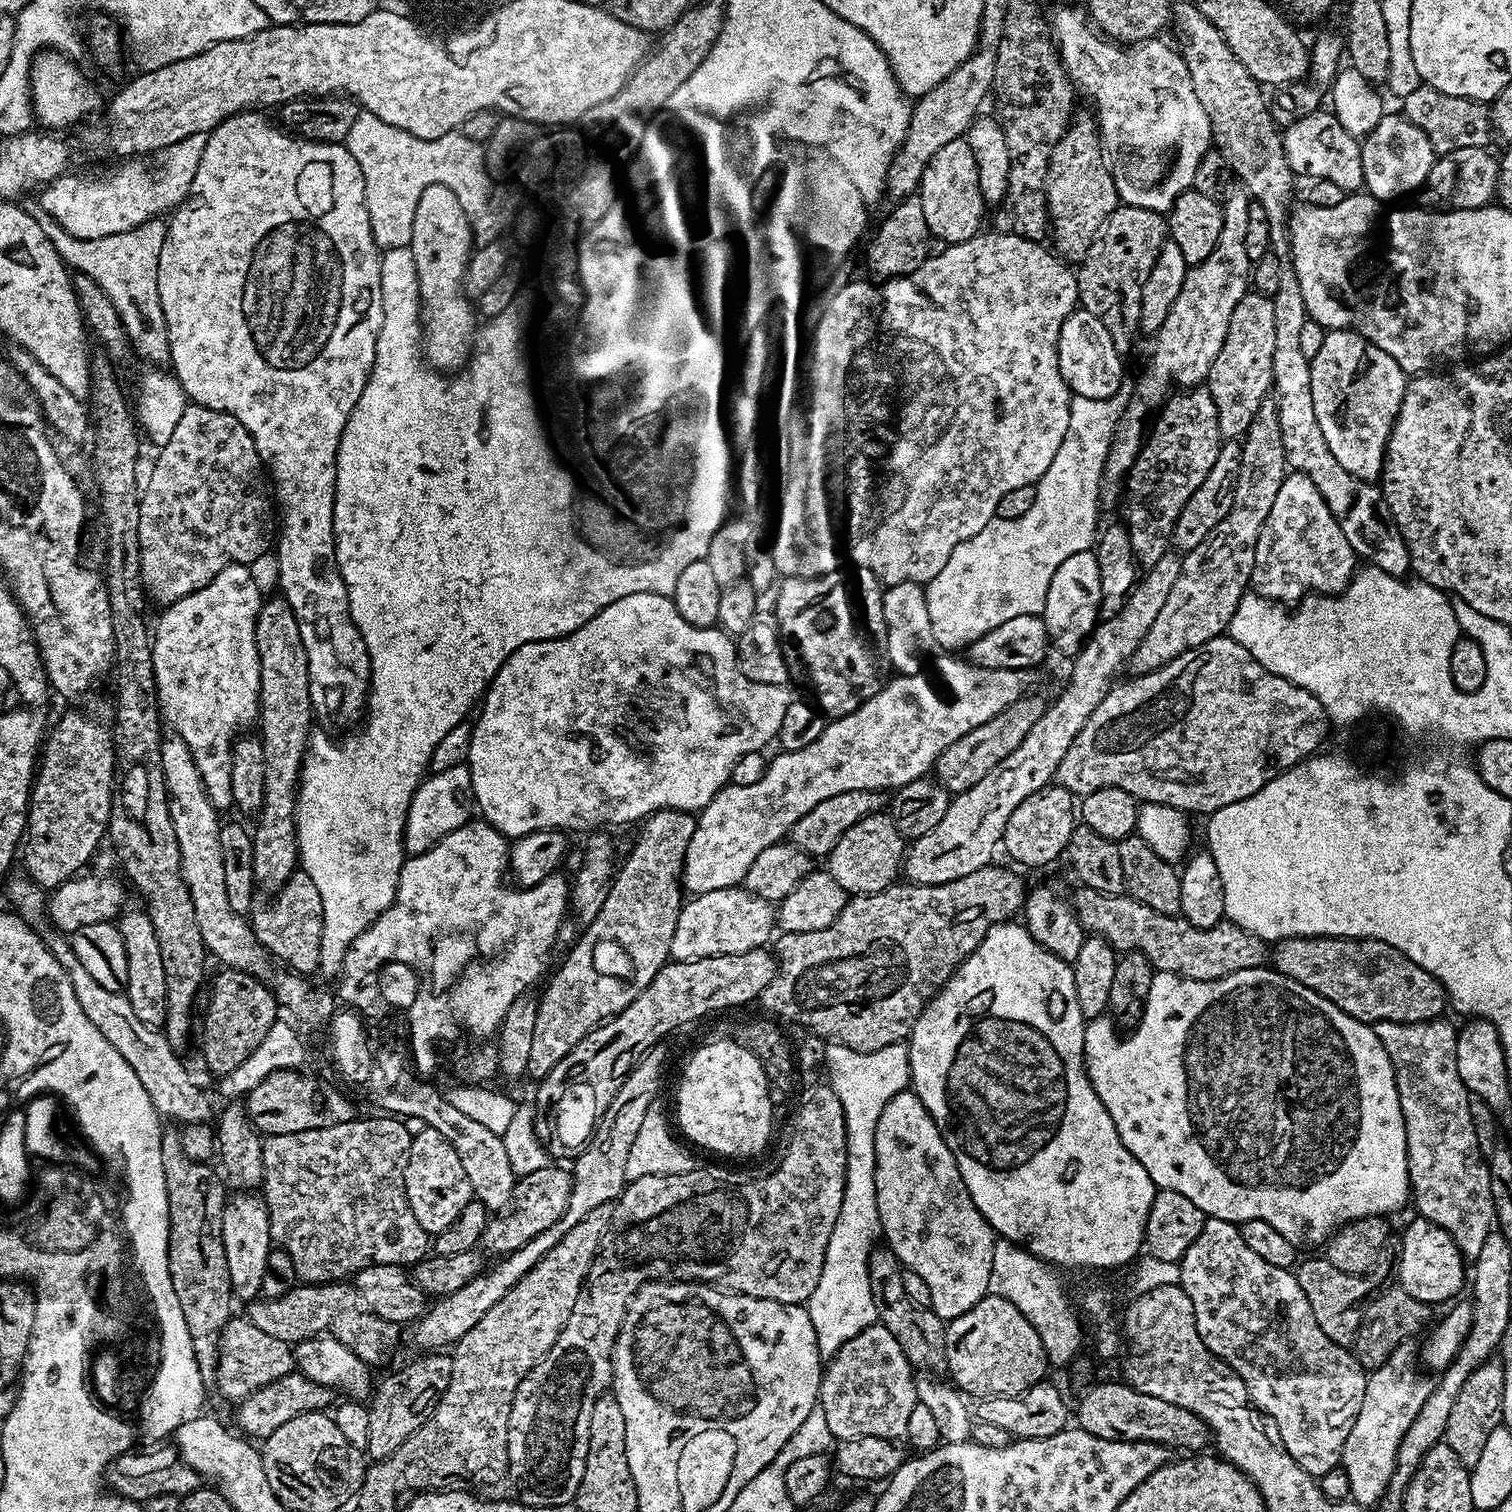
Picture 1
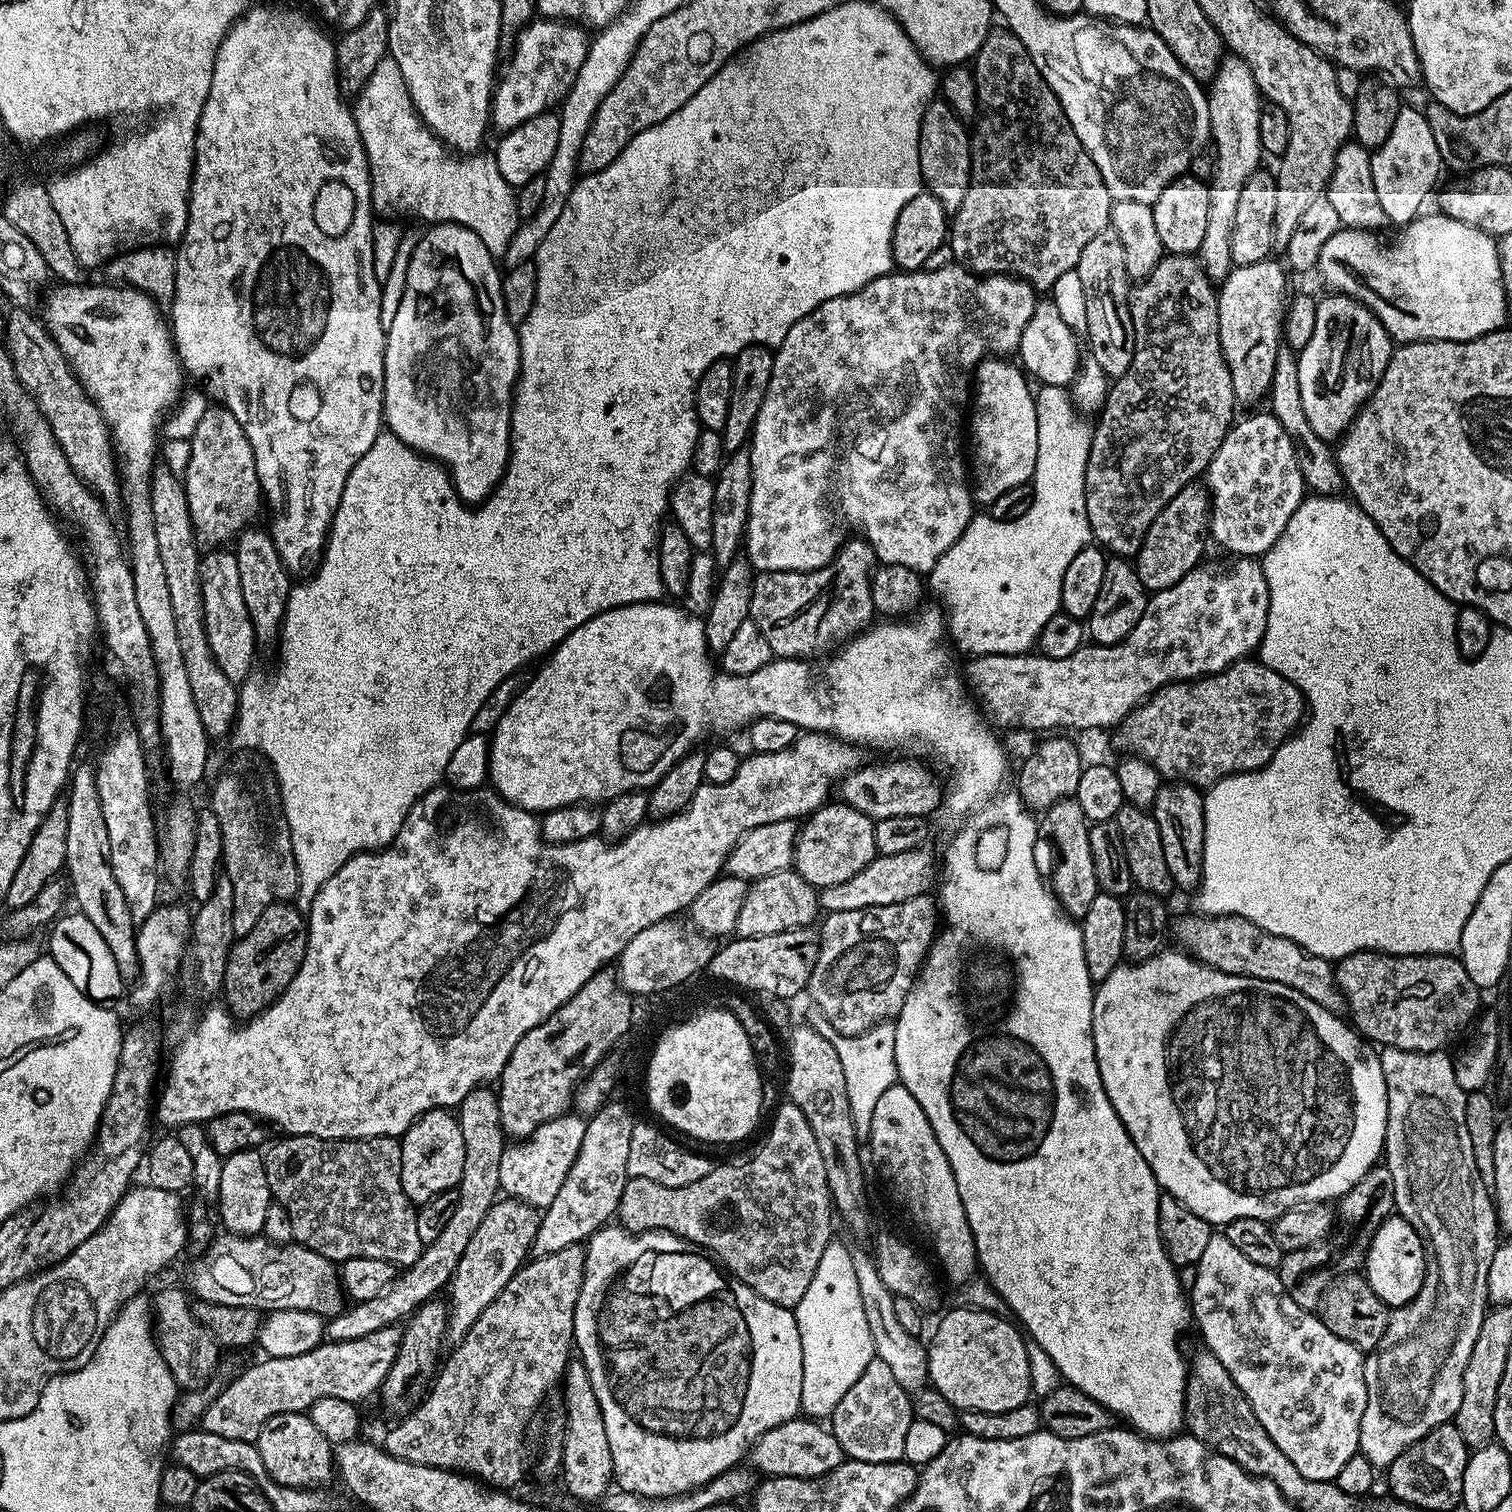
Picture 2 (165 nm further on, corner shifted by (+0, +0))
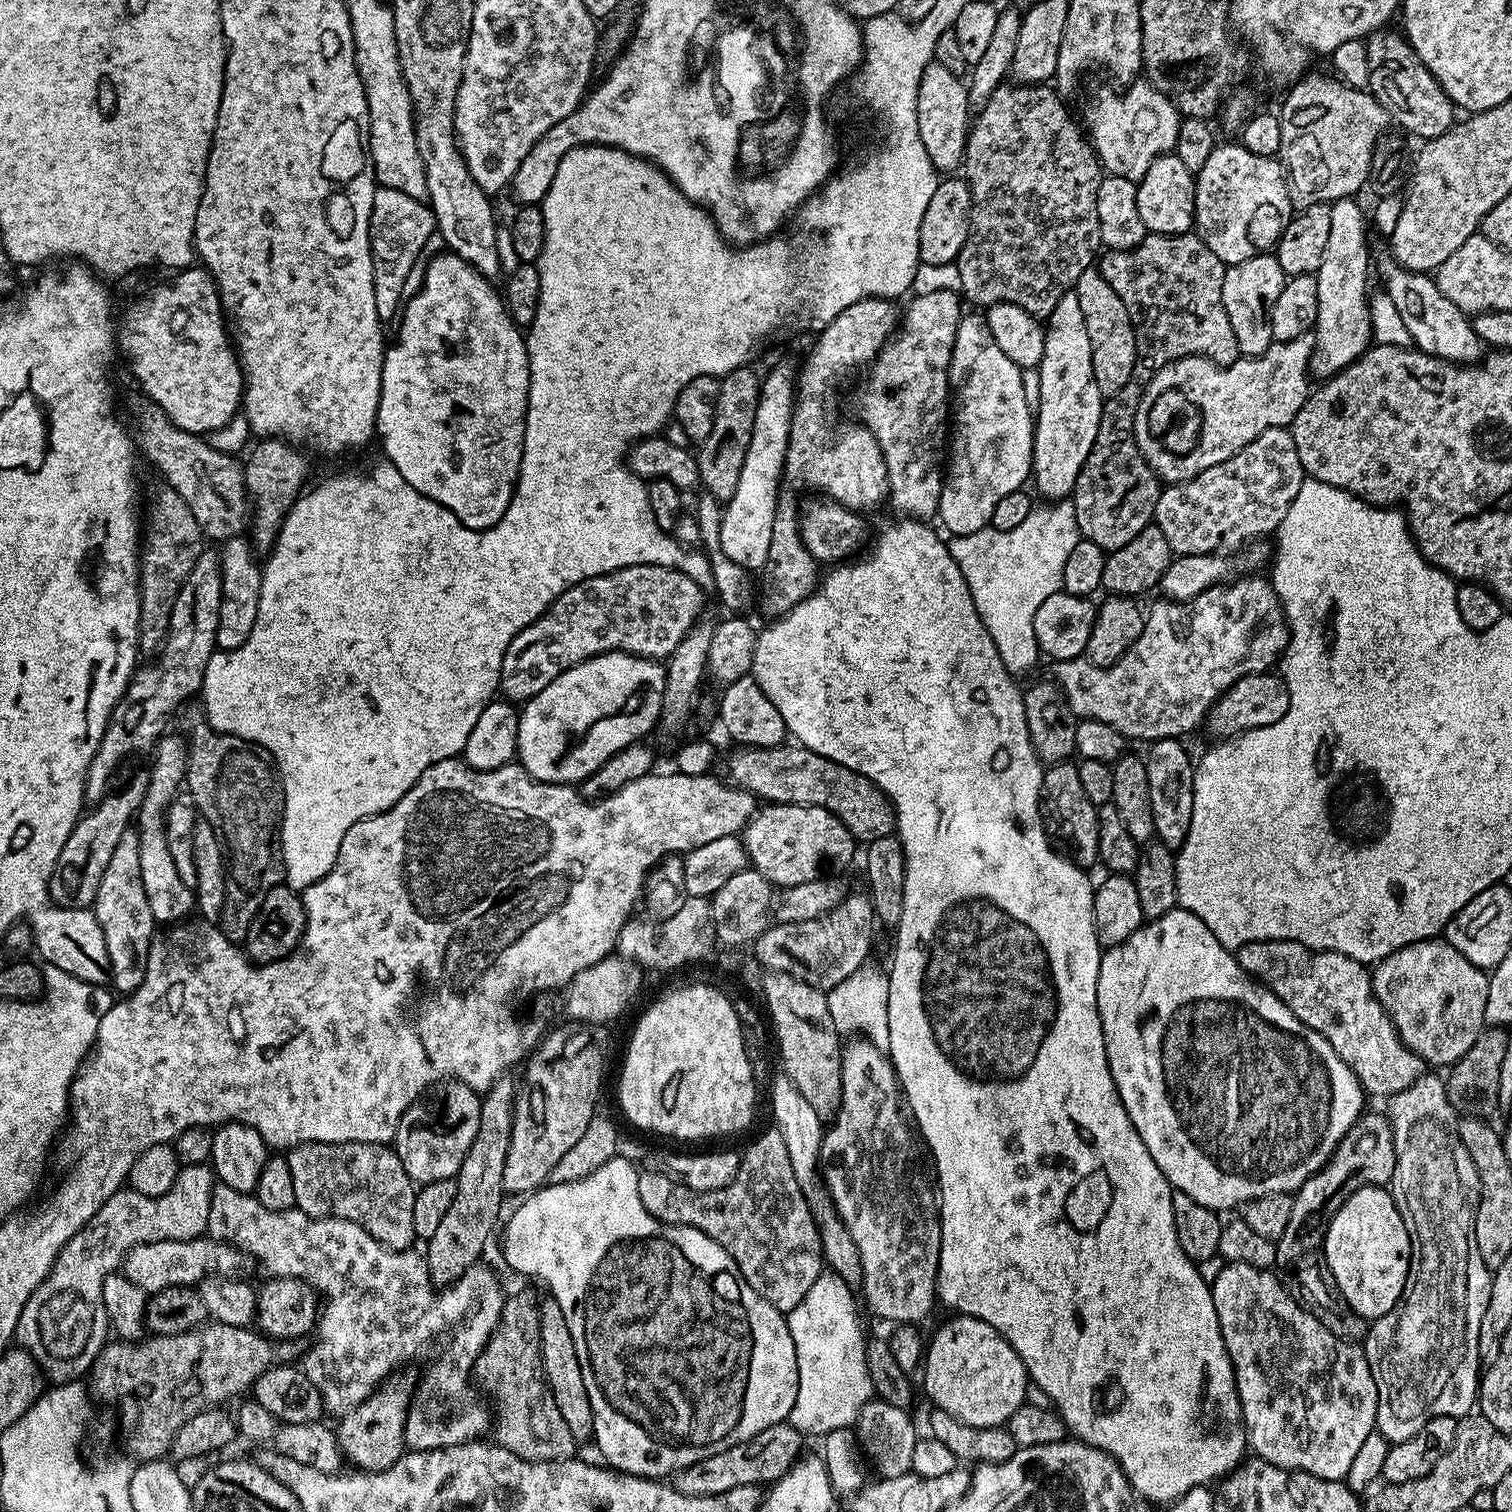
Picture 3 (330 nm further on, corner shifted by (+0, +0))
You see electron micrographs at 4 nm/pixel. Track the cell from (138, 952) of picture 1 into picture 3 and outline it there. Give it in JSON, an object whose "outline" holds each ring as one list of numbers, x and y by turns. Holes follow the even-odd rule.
{"outline":[[205,547,203,554,194,562,194,570,190,570,190,578,178,590,178,598,174,598,174,611,170,613,168,619,168,637,164,640,164,646,160,649,154,662,149,668,137,667,132,681,128,684,124,696,116,703,116,709,112,712,112,717,108,720,106,730,102,734,102,742,90,762,90,770,84,775,84,800,89,805,95,806,105,796,110,781,115,777,118,769,125,763,124,760,131,752,136,752,139,748,155,749,160,743,161,736,165,735,168,719,172,716,172,711,179,704,187,705,192,695,199,693,204,687,206,678,206,662,210,662,213,652,217,651,216,635,218,634,218,614,224,601,224,591,222,590,222,570,220,569,220,553,215,547]]}

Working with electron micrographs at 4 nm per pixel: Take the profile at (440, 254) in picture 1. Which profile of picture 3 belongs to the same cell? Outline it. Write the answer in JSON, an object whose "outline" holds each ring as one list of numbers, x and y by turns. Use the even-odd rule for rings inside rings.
{"outline":[[445,251,443,255,436,256,429,262,420,289,413,294,412,301,408,300,403,305,402,315,398,320,400,329,396,332,396,341,393,344,391,341,390,347,385,351,375,435,378,440,380,436,380,444,388,455,385,456,387,463,393,464,398,474,402,474,402,478,406,478,406,482,410,482,410,486,418,490,418,494,426,494,426,498,446,506,446,510,453,512,464,528,484,532,487,528,495,526,502,518,502,514,506,514,506,506,510,506,512,495,516,493,516,483,520,480,520,463,524,449,524,415,528,409,530,390,528,345,525,333,508,317,501,293,497,289,495,292,488,285,491,284,489,277,483,276,476,268,471,268,462,257,456,256,453,252]]}

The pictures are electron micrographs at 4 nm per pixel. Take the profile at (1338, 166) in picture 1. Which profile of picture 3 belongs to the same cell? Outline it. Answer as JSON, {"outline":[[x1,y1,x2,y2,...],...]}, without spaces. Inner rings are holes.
{"outline":[[1387,258,1380,264,1384,275,1383,291,1387,292,1390,302,1402,317,1406,330,1410,330,1412,344,1431,356,1449,360,1452,364,1478,364,1486,352,1486,345,1474,330,1469,313,1458,310,1442,290,1438,290,1435,279,1422,272,1411,272,1402,268,1395,259]]}

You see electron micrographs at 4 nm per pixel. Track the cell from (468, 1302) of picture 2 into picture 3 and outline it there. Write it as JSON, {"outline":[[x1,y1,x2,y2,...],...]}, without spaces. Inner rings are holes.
{"outline":[[394,1372,358,1406,341,1415,339,1426,336,1426,336,1440,341,1453,353,1463,352,1466,367,1472,381,1472,388,1469,402,1456,406,1450,404,1442,405,1420,408,1417,408,1407,415,1393,416,1380,403,1372]]}

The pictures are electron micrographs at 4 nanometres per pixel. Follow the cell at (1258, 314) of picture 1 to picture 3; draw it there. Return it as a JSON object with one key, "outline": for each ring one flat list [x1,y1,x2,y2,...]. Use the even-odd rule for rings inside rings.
{"outline":[[1272,254,1246,258,1246,262,1238,262,1225,267,1222,278,1222,306,1226,306,1226,318,1230,318,1230,326,1234,326,1234,338,1238,338,1238,346,1244,356,1261,356,1274,343,1272,339,1272,307,1278,294,1282,294,1285,279,1282,266]]}

